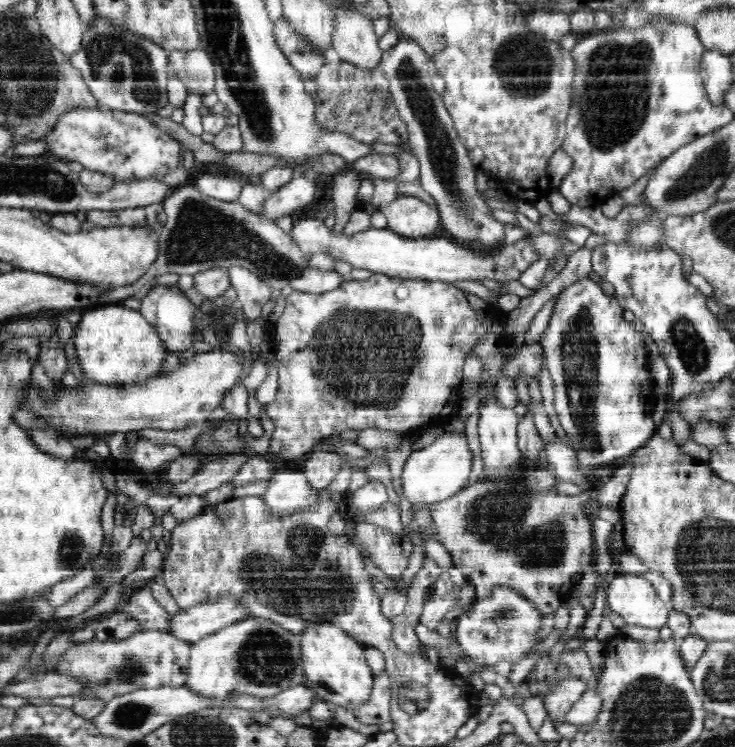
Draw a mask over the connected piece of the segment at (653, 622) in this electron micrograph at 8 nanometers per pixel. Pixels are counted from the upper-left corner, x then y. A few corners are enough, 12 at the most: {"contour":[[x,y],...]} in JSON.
{"contour":[[615,570],[606,602],[627,624],[661,629],[671,608],[638,574]]}

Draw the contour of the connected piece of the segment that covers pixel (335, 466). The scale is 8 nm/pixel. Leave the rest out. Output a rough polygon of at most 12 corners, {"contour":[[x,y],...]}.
{"contour":[[314,450],[303,472],[320,490],[332,484],[345,460]]}

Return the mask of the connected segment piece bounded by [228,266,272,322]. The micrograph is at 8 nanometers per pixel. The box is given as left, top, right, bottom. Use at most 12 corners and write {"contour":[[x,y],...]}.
{"contour":[[228,269],[248,322],[260,318],[272,288],[252,271]]}

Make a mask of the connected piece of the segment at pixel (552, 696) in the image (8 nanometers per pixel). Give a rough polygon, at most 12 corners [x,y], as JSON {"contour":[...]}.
{"contour":[[570,675],[543,697],[554,726],[578,702],[586,683]]}

